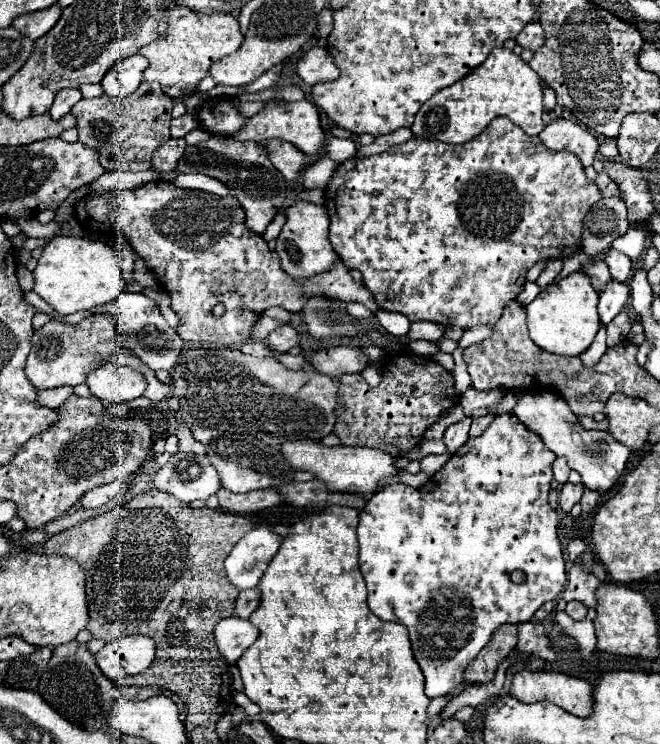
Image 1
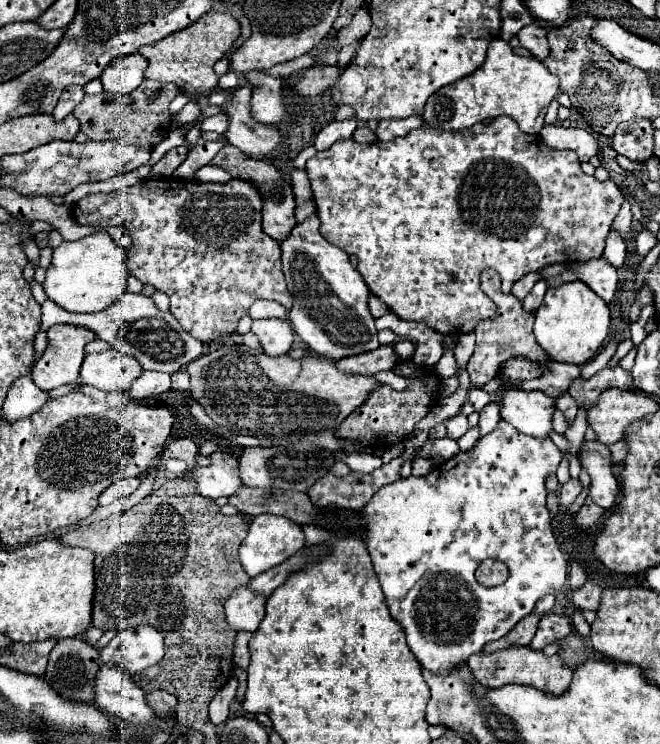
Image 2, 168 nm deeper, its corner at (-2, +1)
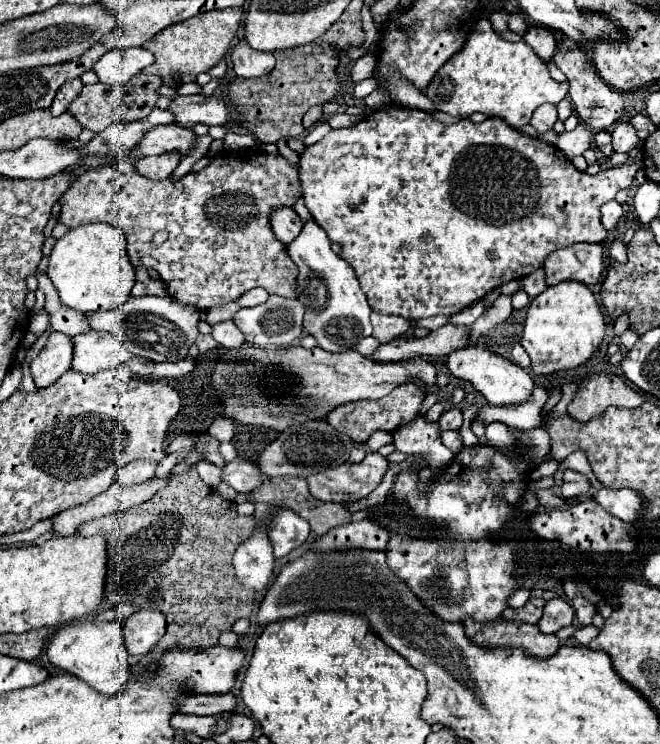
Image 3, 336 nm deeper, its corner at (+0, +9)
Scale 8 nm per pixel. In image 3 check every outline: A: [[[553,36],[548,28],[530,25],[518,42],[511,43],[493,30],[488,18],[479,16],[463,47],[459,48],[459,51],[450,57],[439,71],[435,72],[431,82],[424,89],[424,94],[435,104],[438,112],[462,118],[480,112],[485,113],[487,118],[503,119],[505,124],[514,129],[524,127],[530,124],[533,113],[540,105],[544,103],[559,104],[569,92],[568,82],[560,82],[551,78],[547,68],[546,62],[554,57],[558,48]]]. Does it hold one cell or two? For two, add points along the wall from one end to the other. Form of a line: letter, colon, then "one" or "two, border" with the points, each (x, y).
A: two, border (520, 39), (533, 50), (546, 61)

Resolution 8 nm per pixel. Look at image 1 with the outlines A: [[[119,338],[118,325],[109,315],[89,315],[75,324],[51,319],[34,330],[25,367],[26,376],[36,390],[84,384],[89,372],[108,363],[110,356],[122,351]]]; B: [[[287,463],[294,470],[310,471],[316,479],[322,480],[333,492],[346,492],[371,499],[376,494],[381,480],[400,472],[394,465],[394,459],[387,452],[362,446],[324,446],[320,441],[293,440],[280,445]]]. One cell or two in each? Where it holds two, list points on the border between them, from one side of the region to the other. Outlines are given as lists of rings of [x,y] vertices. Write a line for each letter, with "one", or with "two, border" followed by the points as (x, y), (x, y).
A: one
B: one

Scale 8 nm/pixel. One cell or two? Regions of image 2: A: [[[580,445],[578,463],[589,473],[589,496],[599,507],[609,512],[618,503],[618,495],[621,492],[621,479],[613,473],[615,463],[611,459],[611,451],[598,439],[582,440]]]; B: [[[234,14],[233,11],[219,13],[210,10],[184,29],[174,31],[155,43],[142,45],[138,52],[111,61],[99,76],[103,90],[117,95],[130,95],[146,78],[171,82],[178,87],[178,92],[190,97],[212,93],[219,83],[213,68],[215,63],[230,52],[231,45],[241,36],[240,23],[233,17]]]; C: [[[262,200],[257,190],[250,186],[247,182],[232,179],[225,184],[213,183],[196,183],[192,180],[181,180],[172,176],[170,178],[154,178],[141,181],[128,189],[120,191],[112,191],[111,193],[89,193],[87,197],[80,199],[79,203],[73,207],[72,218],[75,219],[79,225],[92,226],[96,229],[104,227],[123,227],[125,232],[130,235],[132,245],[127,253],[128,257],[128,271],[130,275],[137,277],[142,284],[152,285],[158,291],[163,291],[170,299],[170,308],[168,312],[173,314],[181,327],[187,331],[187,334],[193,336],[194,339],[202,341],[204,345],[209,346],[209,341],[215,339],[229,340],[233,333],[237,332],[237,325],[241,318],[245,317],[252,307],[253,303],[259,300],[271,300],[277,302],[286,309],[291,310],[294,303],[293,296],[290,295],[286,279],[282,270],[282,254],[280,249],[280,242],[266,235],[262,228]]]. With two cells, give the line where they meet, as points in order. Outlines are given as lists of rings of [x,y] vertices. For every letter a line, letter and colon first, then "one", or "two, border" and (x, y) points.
A: one
B: two, border (138, 51), (147, 62), (143, 74), (145, 77)
C: one

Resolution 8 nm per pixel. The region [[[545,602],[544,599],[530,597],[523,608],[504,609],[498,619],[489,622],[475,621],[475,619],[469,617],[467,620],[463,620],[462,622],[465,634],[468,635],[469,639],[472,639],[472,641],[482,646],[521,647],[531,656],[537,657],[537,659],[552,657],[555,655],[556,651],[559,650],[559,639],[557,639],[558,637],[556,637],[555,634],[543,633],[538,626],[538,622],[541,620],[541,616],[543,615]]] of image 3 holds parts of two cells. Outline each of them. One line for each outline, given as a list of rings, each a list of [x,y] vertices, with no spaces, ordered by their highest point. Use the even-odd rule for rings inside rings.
[[[530,597],[527,604],[520,609],[507,608],[501,612],[501,618],[512,622],[525,622],[530,624],[538,624],[543,615],[544,599],[538,597]]]
[[[500,617],[489,622],[467,618],[462,625],[469,639],[482,646],[521,647],[531,656],[548,658],[559,650],[560,642],[555,634],[545,634],[538,624],[512,622]]]

